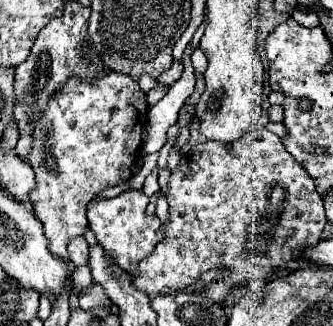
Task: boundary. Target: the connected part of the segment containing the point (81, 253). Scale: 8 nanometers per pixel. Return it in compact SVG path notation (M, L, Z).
M73 237L67 245L69 249L69 261L79 267L79 265L87 265L87 259L89 259L89 247L85 243L83 237Z

